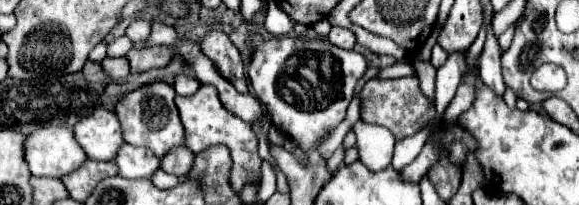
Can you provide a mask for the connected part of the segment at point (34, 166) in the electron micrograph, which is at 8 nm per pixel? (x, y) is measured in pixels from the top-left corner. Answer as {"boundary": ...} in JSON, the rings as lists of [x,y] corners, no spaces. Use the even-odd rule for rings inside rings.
{"boundary":[[[45,125],[27,137],[25,161],[33,175],[61,179],[77,171],[87,161],[87,155],[75,141],[71,129]]]}

